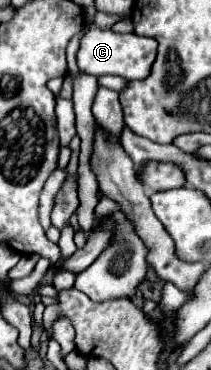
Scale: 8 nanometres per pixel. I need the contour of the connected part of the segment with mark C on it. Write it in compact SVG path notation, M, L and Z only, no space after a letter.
M90 26L80 40L80 50L76 54L78 68L92 76L114 74L126 80L142 80L150 74L150 66L156 58L158 42L154 38L144 38L138 34L116 34L112 30L102 30L98 26Z

